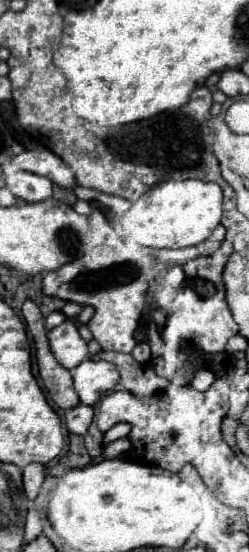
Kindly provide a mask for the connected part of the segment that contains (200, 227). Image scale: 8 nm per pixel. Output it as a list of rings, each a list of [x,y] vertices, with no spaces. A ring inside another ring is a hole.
[[[200,178],[162,180],[152,186],[122,218],[122,234],[150,248],[184,248],[206,240],[222,218],[222,186]]]

